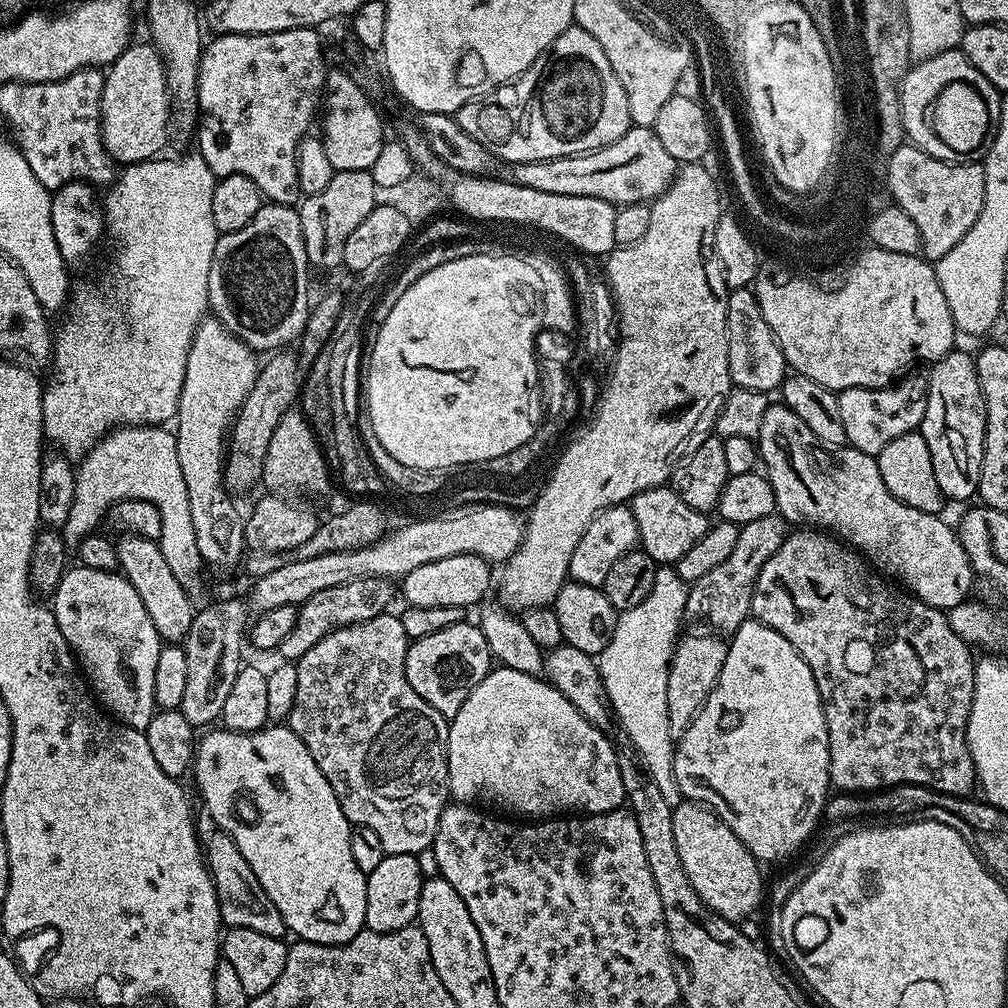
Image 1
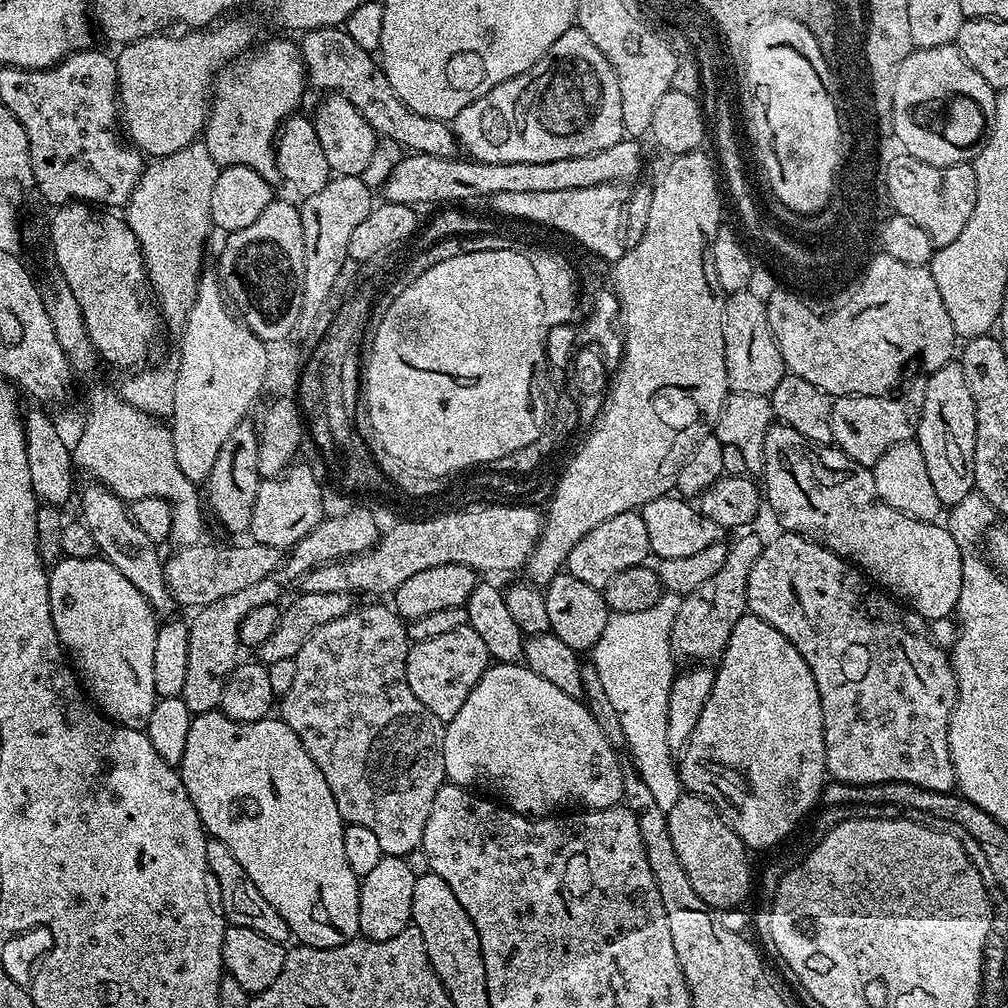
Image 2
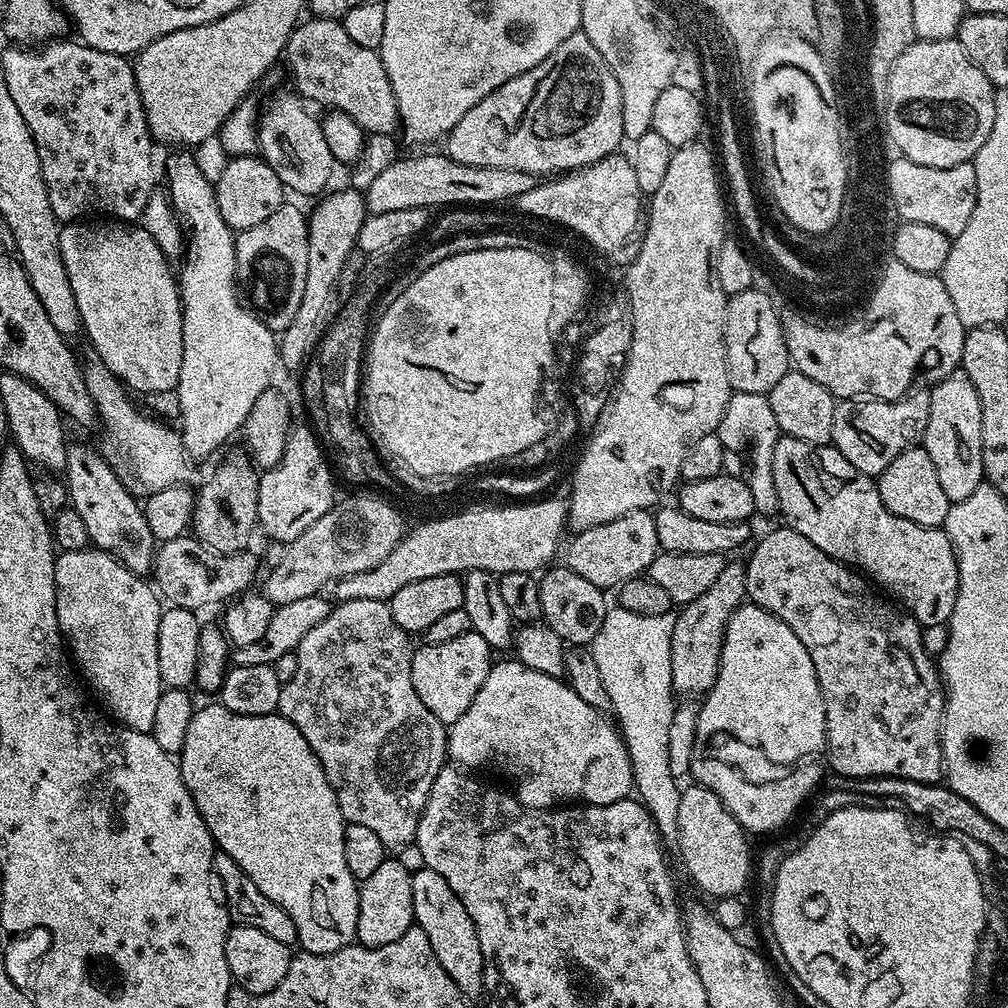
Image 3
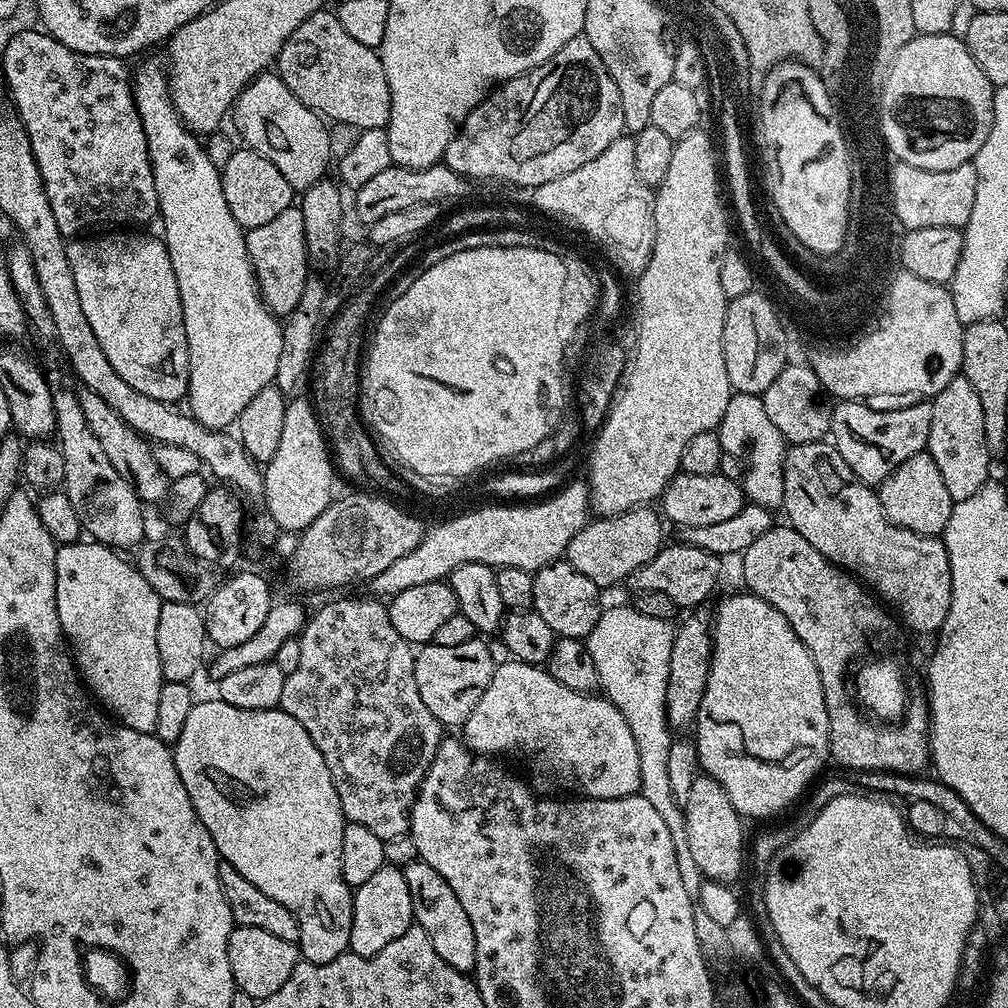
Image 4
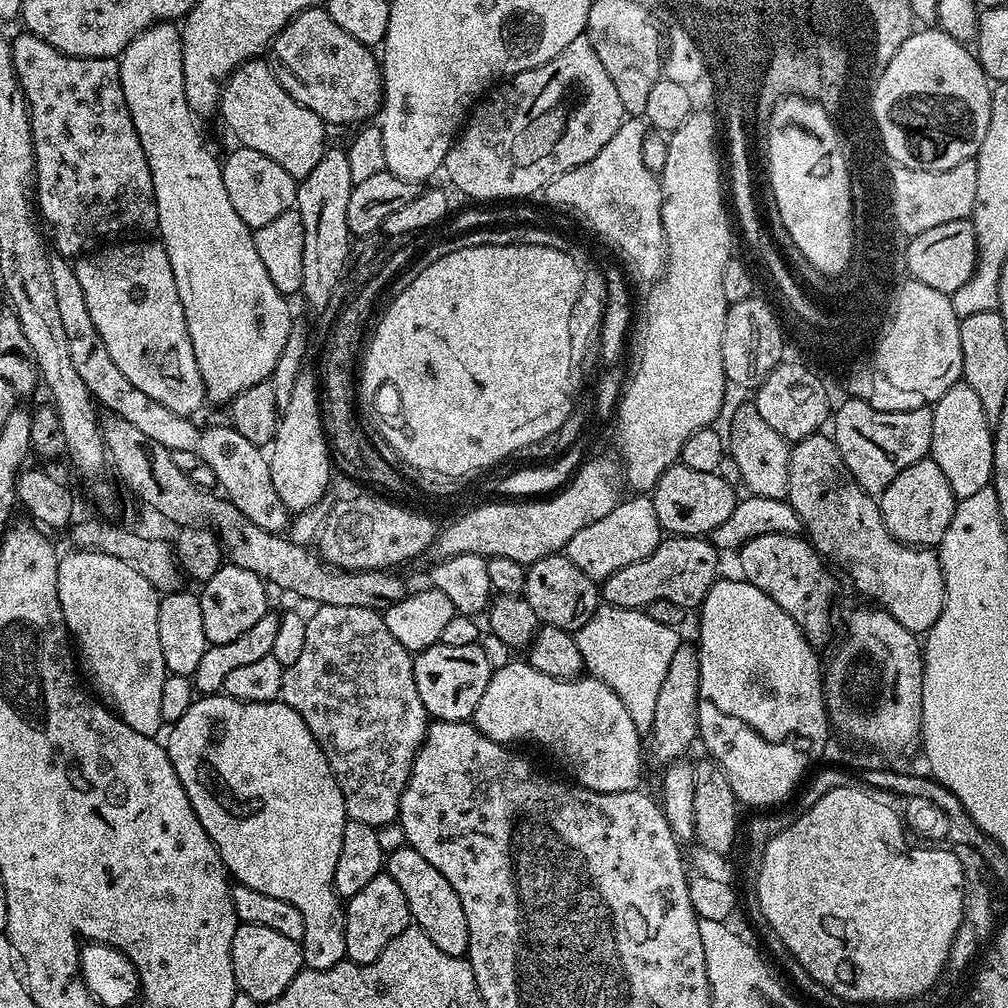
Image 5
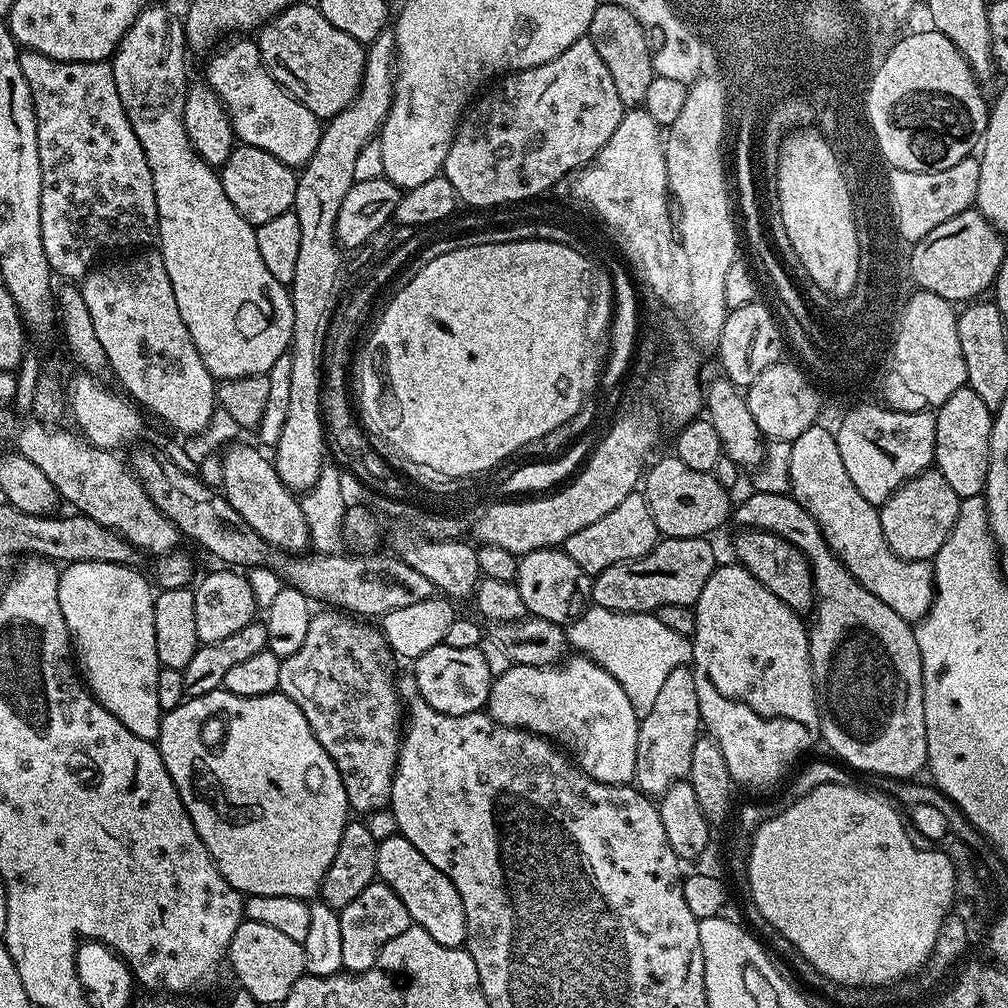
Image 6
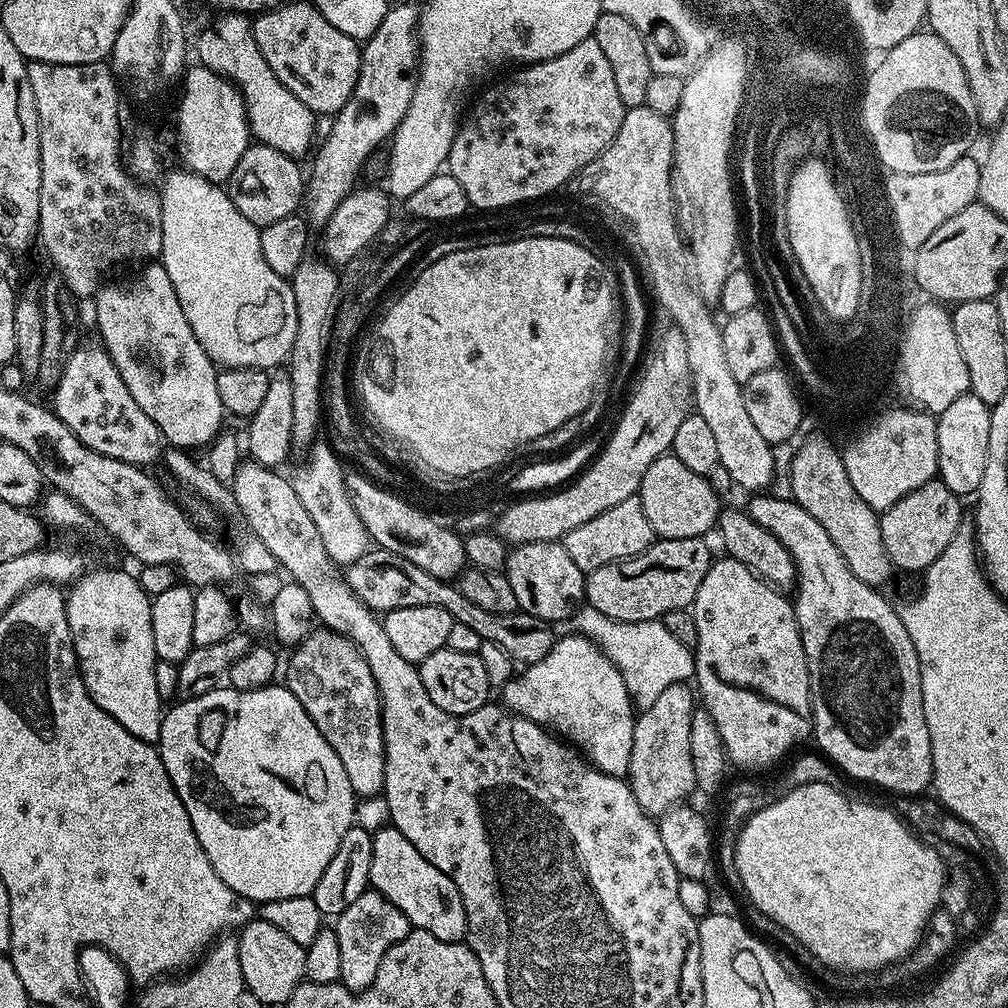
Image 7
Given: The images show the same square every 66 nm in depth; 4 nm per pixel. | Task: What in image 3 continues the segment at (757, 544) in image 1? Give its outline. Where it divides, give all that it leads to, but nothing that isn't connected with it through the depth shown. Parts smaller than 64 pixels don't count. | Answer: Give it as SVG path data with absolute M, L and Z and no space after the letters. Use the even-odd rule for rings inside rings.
M725 563L722 574L694 602L683 605L676 612L674 634L670 638L670 678L672 690L680 698L696 698L707 694L720 669L720 655L724 645L726 626L730 618L745 603L746 578L744 564Z

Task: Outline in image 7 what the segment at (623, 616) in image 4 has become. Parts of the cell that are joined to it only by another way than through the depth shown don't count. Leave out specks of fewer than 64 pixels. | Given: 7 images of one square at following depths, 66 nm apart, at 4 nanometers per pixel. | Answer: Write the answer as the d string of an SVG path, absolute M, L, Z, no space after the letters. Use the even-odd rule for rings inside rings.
M596 610L584 612L584 616L576 620L576 634L586 636L593 642L604 640L602 651L605 658L622 674L622 682L626 682L633 705L640 710L654 706L666 686L691 681L696 671L693 649L678 642L678 638L674 638L674 634L670 634L660 620L624 622L608 618Z

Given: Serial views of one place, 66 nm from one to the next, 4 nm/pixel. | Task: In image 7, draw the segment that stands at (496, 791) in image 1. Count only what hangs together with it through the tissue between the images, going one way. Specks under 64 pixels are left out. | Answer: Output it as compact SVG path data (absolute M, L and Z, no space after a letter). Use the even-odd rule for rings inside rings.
M564 634L553 643L550 654L546 654L546 658L542 658L536 664L529 664L523 669L521 676L516 676L504 688L503 707L507 708L509 713L526 718L530 722L534 722L540 728L546 728L549 732L555 734L559 739L567 742L571 747L579 750L584 759L588 761L592 767L597 768L600 772L605 772L611 776L627 777L628 767L630 766L630 750L634 746L634 705L631 696L626 690L626 682L622 682L622 674L613 666L610 661L605 658L603 651L588 637L579 634Z

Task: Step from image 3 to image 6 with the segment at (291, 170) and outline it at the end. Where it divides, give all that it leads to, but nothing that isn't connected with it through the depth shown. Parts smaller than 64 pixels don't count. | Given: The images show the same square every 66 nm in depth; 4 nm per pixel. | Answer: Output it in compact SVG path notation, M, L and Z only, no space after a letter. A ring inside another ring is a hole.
M240 38L237 44L229 46L225 52L217 51L208 64L207 85L220 98L221 104L228 111L228 120L232 124L235 139L240 144L249 144L258 150L266 150L266 154L274 154L283 164L289 166L303 166L318 150L318 142L322 131L322 121L315 116L302 102L298 102L285 90L270 74L270 70L262 62L259 43L252 38Z

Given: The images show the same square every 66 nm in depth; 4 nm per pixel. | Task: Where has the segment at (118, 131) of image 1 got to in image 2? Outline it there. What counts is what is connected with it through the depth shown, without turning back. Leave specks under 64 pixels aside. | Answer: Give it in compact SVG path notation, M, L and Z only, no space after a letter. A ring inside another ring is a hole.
M240 20L233 24L223 24L211 30L188 30L184 37L164 36L168 34L144 36L119 49L120 56L115 57L116 69L120 74L118 120L123 131L125 128L132 139L131 147L140 149L145 157L169 156L201 139L208 123L208 113L212 110L216 73L224 65L232 63L237 56L249 51L254 44L250 25Z

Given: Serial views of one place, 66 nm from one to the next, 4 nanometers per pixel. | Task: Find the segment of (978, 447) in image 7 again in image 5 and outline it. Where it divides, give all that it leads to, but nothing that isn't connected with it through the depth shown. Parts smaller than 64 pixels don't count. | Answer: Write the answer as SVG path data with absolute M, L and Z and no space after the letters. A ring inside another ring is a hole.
M963 382L950 386L946 394L932 408L932 450L930 458L938 462L950 490L957 500L970 498L977 490L993 483L992 463L996 460L994 428L990 418L982 410L982 402L974 390Z

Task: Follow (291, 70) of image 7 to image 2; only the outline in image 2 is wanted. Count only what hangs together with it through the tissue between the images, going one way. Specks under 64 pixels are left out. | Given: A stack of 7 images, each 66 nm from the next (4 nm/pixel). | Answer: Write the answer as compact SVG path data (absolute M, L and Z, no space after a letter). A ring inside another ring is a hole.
M343 27L314 28L303 33L299 45L311 87L324 88L325 93L344 95L366 118L378 137L398 142L413 153L425 152L434 158L453 158L457 155L458 141L451 123L426 118L410 110L406 102L398 98L394 86L390 86L383 67L374 59L373 53L362 50L362 46L358 46L358 42L354 42Z

